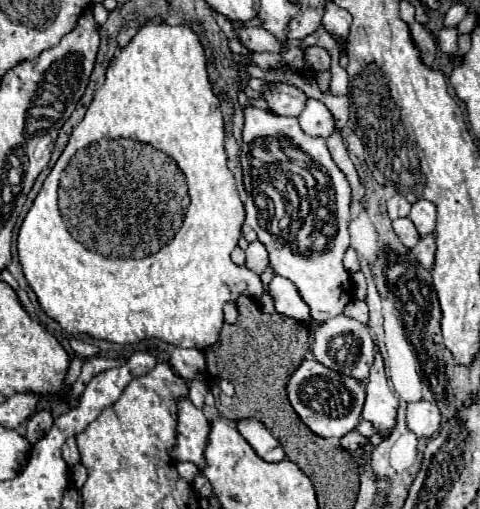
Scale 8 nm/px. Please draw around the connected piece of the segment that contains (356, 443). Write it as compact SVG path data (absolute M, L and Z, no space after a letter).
M351 431L351 433L347 433L347 435L343 435L341 439L339 439L339 447L343 447L345 451L357 451L357 449L361 449L361 447L365 447L367 445L367 437L363 437L363 435L359 435L357 431Z

